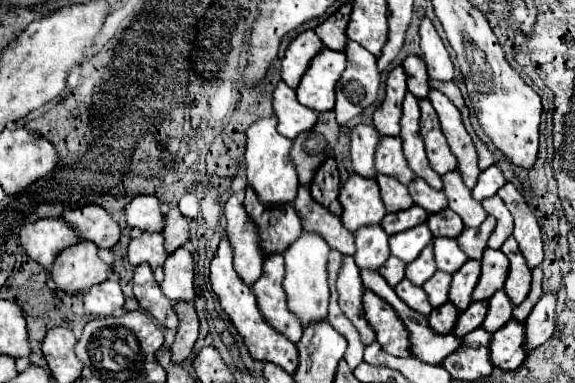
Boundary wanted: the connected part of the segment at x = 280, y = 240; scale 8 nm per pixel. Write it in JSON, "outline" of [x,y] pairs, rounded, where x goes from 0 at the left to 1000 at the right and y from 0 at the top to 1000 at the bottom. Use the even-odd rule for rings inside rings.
{"outline":[[[435,486],[428,491],[424,543],[449,590],[463,663],[494,658],[525,606],[522,564],[508,533],[459,533]]]}

